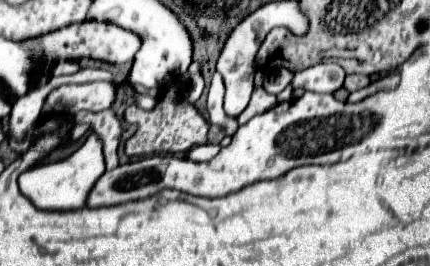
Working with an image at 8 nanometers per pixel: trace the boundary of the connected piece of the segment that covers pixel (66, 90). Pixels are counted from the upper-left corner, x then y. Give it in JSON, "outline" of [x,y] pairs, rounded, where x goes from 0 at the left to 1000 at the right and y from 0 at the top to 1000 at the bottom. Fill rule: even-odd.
{"outline":[[[209,308],[209,316],[149,316],[126,331],[107,391],[126,414],[126,391],[172,391],[172,406],[200,406],[209,421],[233,421],[256,406],[265,376],[270,323],[256,308]]]}

